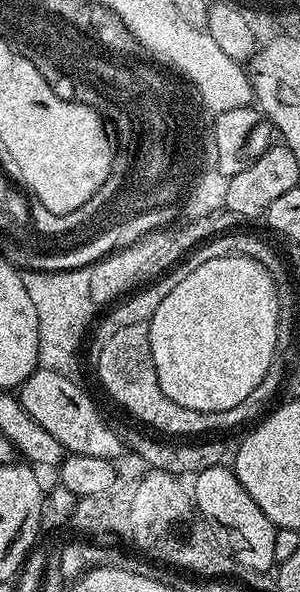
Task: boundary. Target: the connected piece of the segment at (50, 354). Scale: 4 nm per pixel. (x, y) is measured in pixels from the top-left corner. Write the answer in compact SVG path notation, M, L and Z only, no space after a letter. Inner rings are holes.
M25 270L22 274L22 285L26 285L26 294L34 305L34 313L38 313L38 357L39 366L46 371L59 375L71 376L76 367L76 350L84 339L84 334L93 326L97 318L98 305L90 297L90 271L34 271Z

